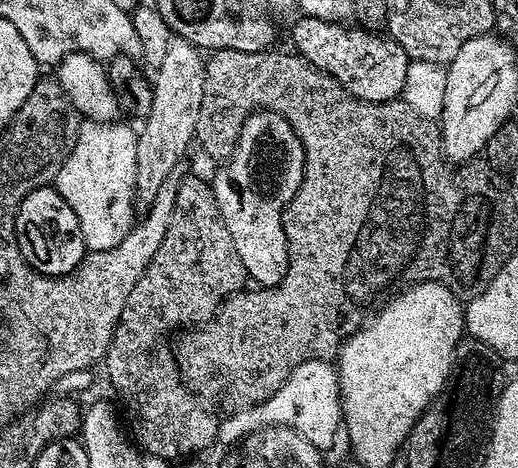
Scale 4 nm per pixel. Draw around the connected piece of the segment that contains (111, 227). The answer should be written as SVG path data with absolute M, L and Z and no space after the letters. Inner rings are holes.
M79 122L74 148L56 176L56 190L64 201L68 201L72 213L76 213L87 252L107 251L120 245L136 222L134 195L136 197L138 136L135 128L129 127L129 122L120 122Z

